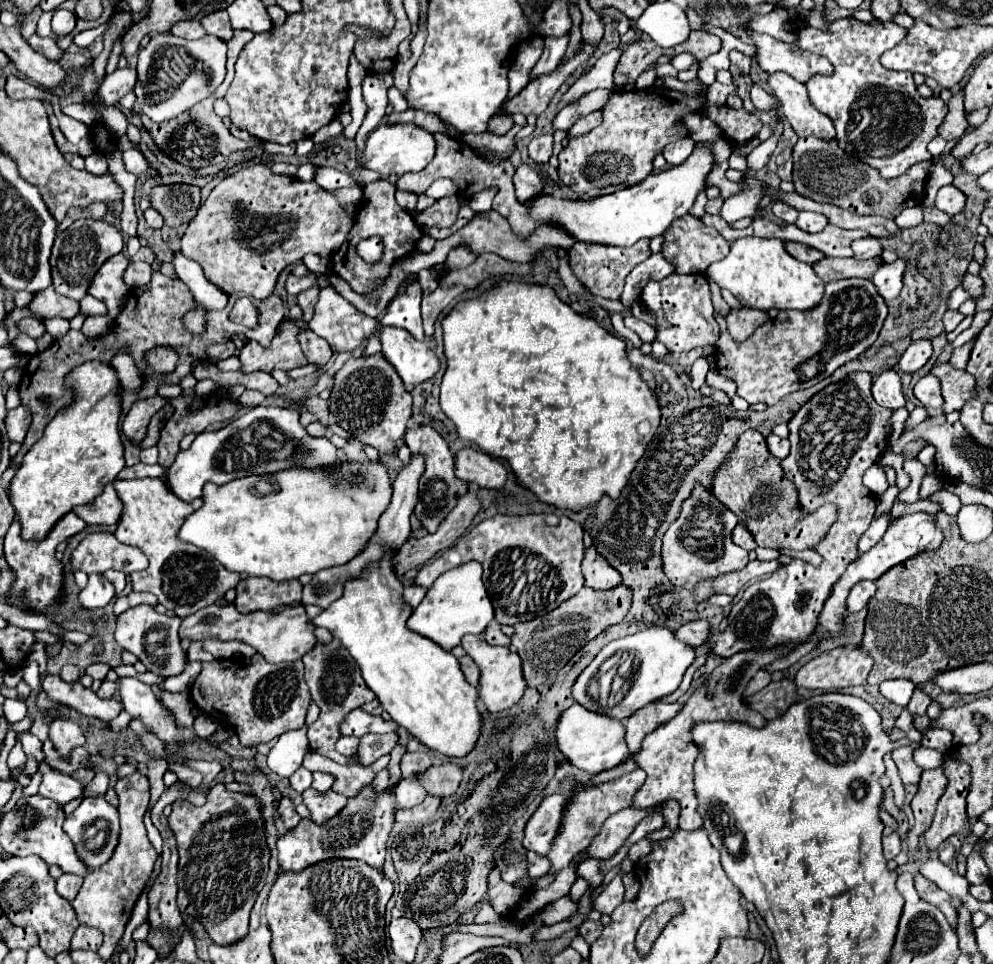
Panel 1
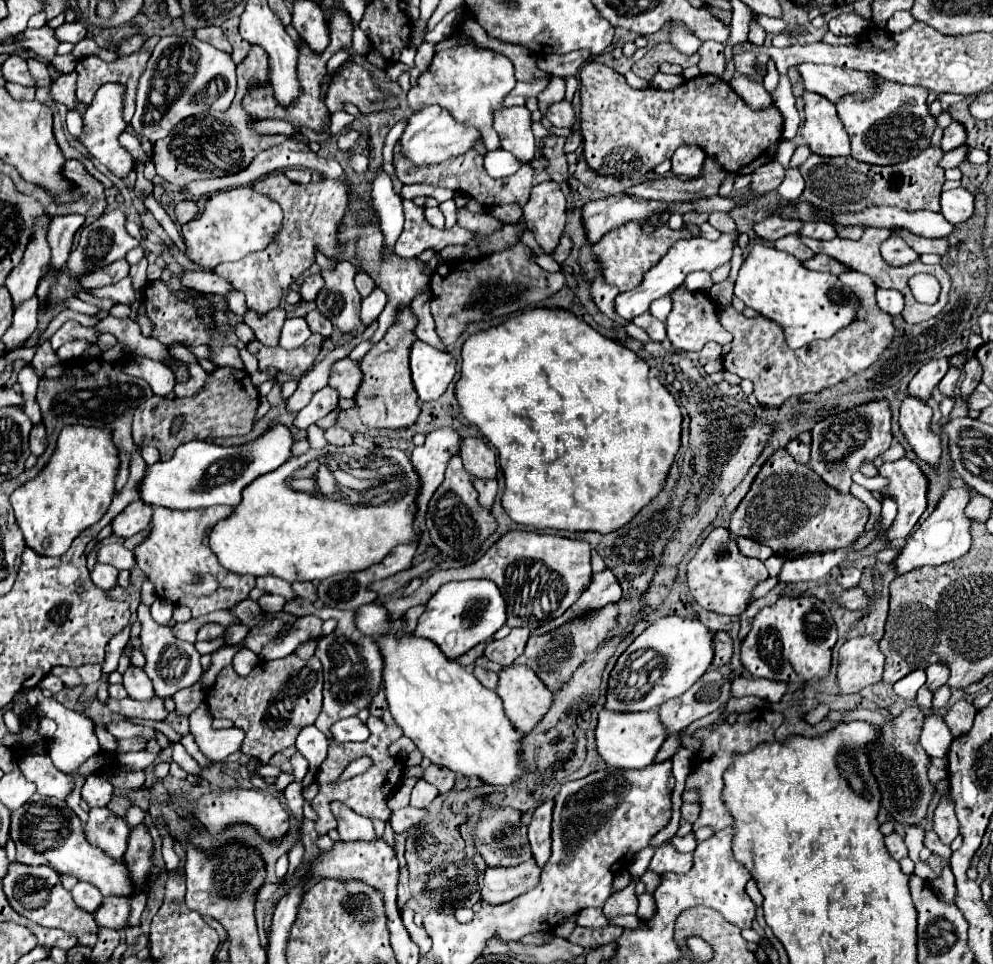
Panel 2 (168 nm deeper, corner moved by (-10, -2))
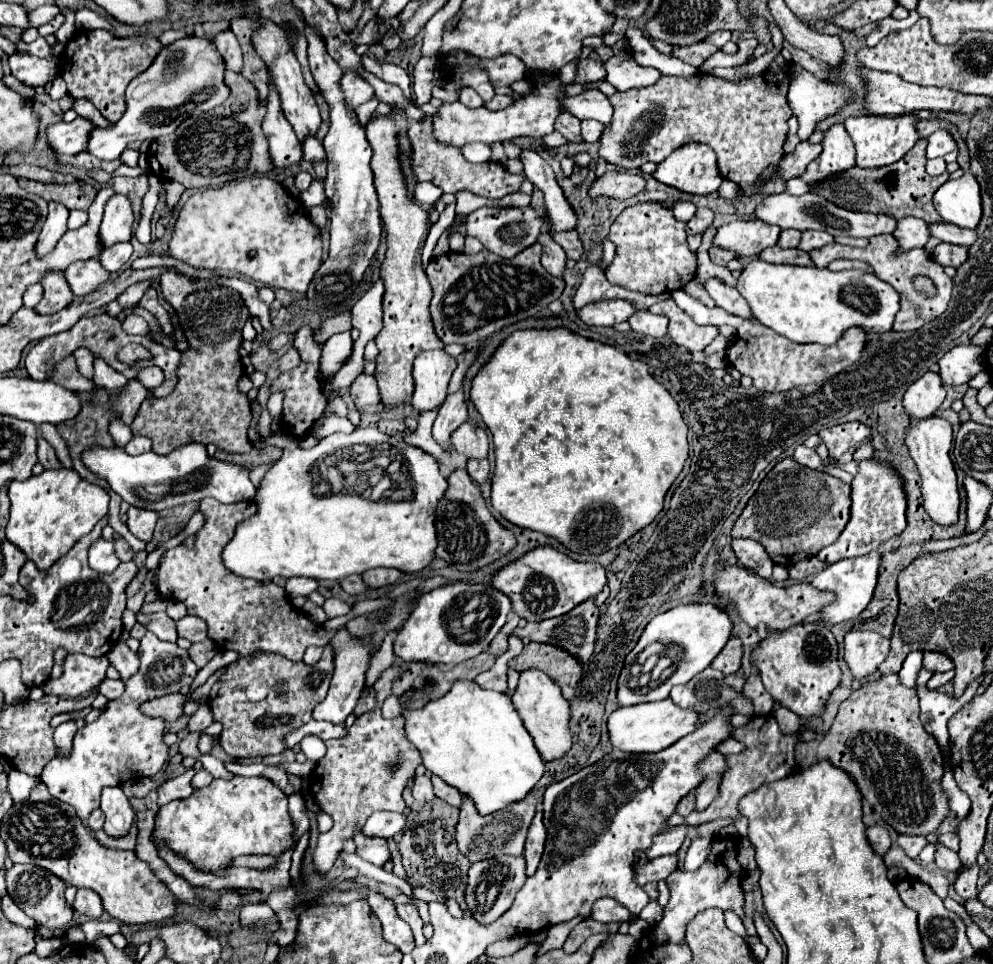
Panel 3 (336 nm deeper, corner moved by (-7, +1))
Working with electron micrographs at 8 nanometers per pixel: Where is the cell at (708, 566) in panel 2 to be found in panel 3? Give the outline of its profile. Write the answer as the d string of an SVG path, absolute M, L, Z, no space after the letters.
M716 562L712 586L714 586L714 596L728 604L732 602L734 608L738 610L740 618L748 626L756 628L760 622L764 622L768 626L768 630L790 628L792 624L806 620L810 614L820 614L824 604L830 604L832 600L836 600L834 592L822 592L808 582L796 582L792 586L778 588L776 584L764 580L758 572L754 572L750 568L730 566L726 562Z

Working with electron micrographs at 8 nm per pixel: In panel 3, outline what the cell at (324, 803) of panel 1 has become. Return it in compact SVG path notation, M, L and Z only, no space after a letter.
M358 828L354 834L356 836L352 840L356 844L356 854L376 866L384 866L384 862L390 858L390 850L388 850L386 840L378 838L378 836L366 836L362 832L362 828Z

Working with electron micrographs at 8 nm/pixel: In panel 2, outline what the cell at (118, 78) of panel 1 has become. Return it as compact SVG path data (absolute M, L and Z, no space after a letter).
M107 83L107 85L103 85L103 87L97 91L93 103L91 103L91 105L87 107L87 111L83 113L83 133L77 137L77 141L79 141L81 145L85 145L87 151L89 151L99 163L103 163L111 173L115 173L115 175L121 177L121 179L123 179L127 173L133 171L133 159L131 159L129 151L119 145L119 135L121 135L121 133L125 131L125 127L127 127L125 121L123 121L123 117L121 117L121 109L123 109L123 89L125 89L125 87L121 87L121 85L117 85L117 83Z

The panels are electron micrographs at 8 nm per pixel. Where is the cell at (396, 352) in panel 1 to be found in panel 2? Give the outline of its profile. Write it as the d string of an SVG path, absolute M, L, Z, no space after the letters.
M423 341L411 347L413 385L421 401L439 399L455 377L455 359L451 353L441 353Z

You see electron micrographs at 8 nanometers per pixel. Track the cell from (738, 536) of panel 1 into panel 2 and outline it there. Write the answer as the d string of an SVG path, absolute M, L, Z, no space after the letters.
M739 537L737 547L745 557L757 557L761 561L767 561L773 555L771 547L765 547L765 545L761 545L761 543L753 541L753 539L747 539L747 537Z

